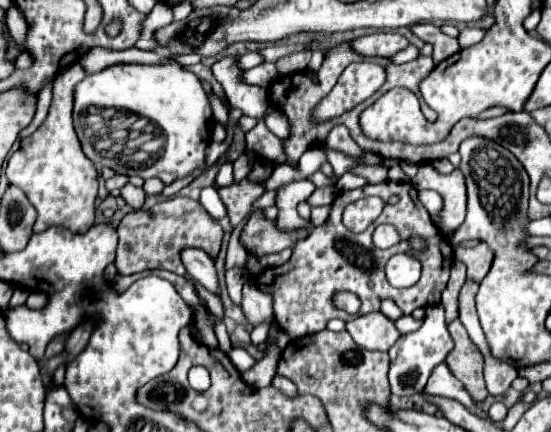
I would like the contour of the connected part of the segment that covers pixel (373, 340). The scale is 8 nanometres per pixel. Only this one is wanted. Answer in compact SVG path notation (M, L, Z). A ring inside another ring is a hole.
M382 312L358 316L346 324L346 330L358 346L380 352L388 352L400 336L400 332L394 328L394 322L388 320Z

